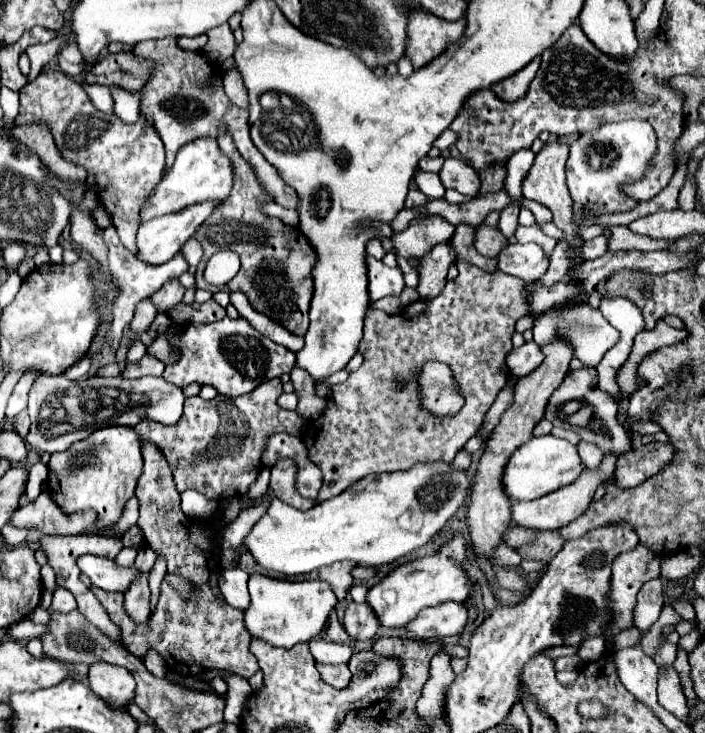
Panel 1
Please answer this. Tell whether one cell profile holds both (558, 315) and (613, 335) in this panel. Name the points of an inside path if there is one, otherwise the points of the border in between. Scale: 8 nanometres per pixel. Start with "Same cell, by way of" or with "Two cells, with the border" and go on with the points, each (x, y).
Same cell, by way of (583, 331)

